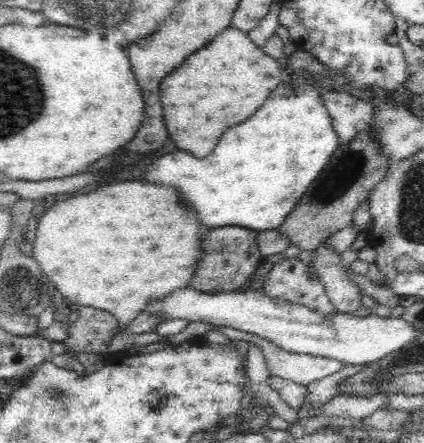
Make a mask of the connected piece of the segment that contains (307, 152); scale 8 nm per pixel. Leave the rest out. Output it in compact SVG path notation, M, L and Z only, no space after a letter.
M299 72L294 80L282 82L272 90L264 106L254 116L234 128L228 128L210 156L198 160L184 152L166 154L147 167L142 180L178 188L180 198L190 202L184 203L196 208L192 208L192 211L196 211L196 219L204 228L237 226L253 231L276 230L288 212L292 212L292 208L300 202L300 196L304 196L312 180L325 168L332 152L339 147L338 136L332 129L328 109L320 99L320 94L318 85L304 72Z

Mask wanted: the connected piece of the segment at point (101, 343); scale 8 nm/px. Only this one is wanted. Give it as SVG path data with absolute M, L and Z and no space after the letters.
M79 306L77 309L79 318L71 323L68 329L66 353L76 358L73 353L103 354L109 347L115 331L117 330L117 319L104 310Z

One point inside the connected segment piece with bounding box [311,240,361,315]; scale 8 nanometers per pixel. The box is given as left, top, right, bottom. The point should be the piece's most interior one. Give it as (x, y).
(345, 296)

